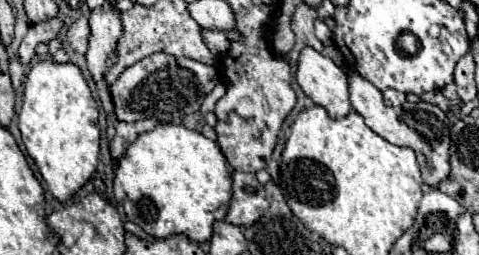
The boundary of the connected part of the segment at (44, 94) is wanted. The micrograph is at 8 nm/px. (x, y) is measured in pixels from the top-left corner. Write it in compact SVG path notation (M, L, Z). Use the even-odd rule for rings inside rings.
M40 61L32 65L24 83L18 127L28 155L38 165L58 201L70 199L96 171L100 151L98 105L92 99L82 71L74 63Z

